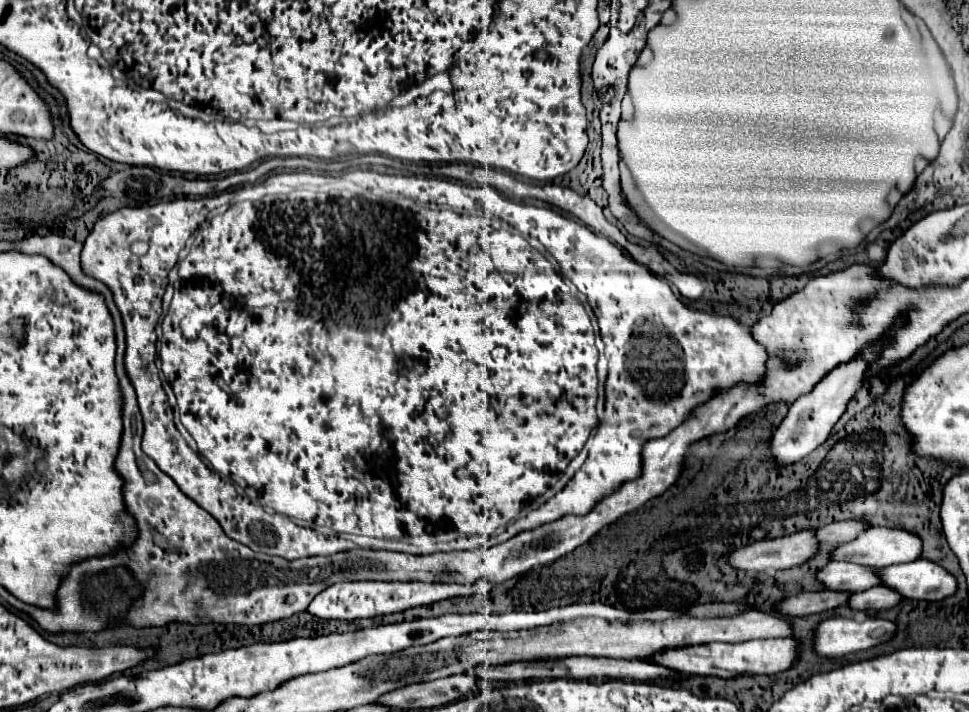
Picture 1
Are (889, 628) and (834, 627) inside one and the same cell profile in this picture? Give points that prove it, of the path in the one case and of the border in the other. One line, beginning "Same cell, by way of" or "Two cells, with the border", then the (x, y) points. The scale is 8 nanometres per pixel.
Same cell, by way of (867, 625)

